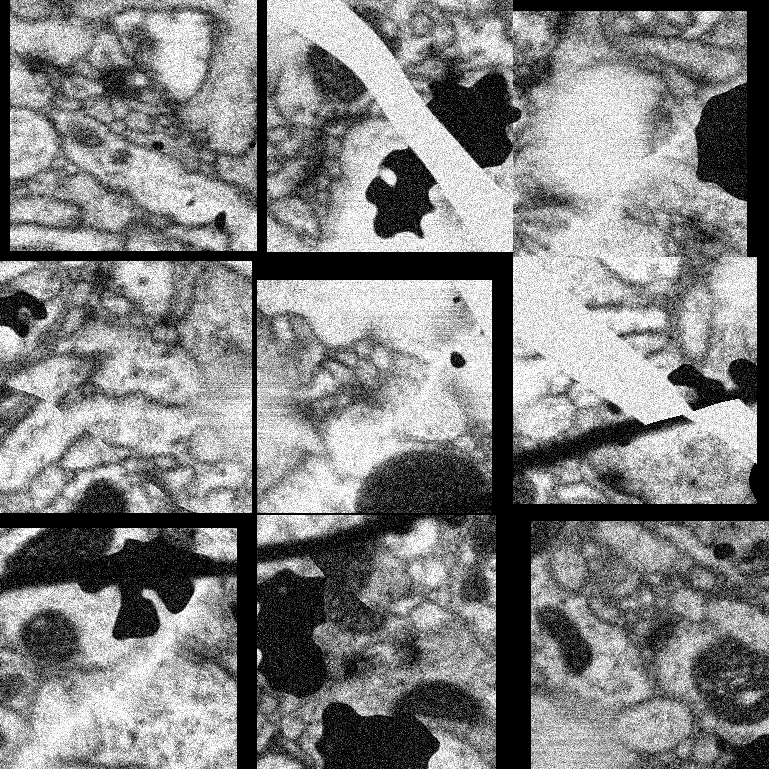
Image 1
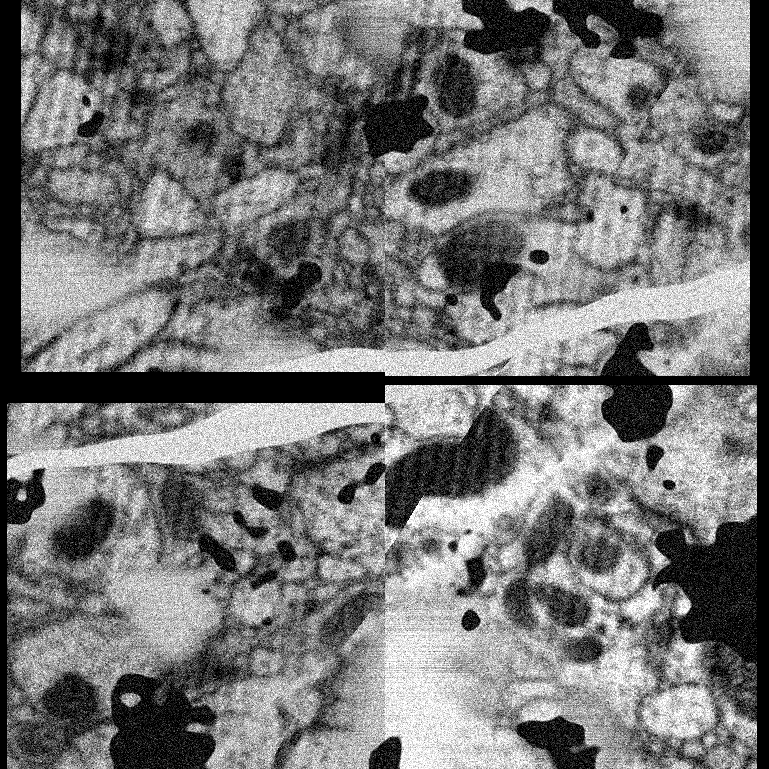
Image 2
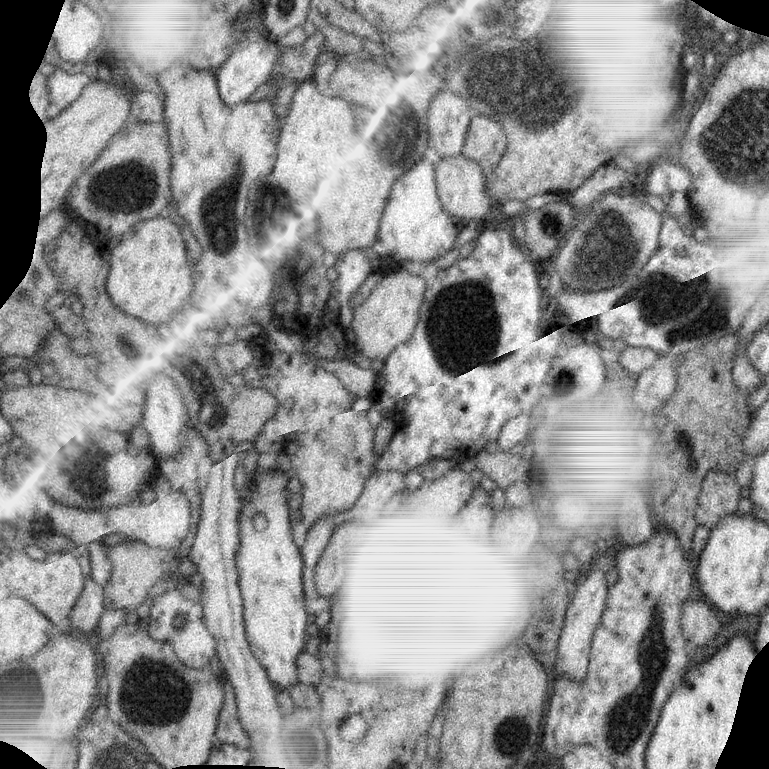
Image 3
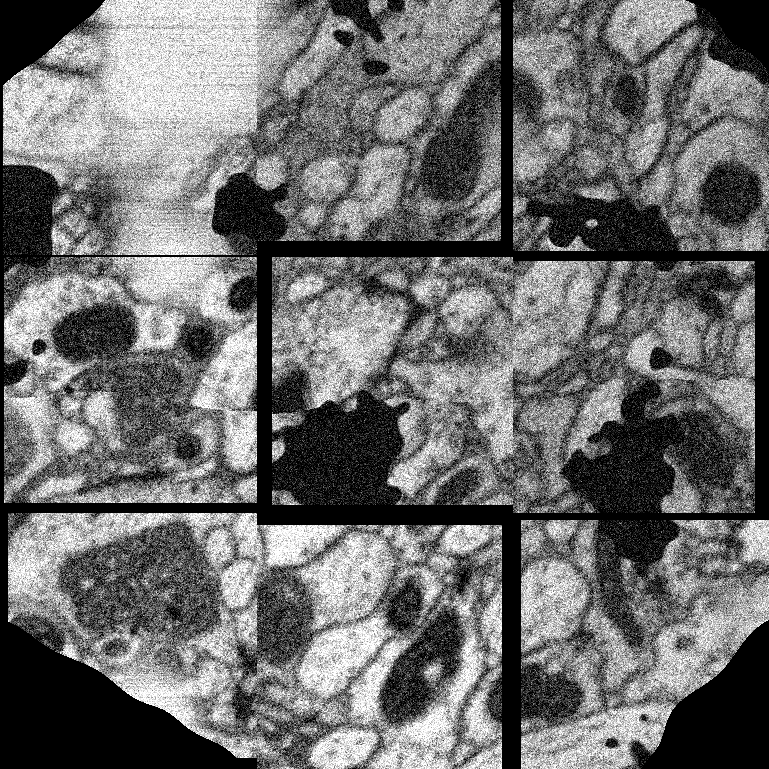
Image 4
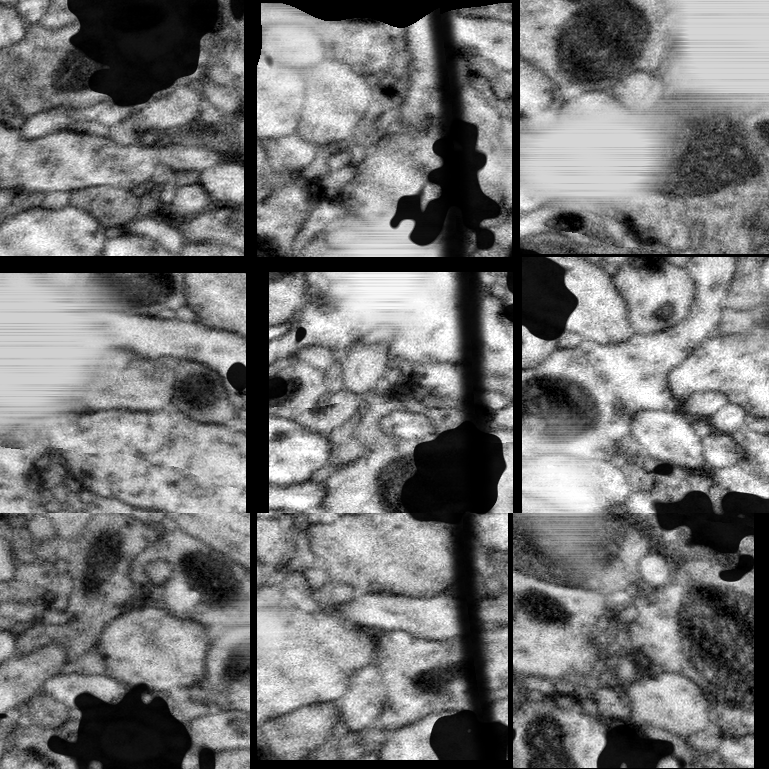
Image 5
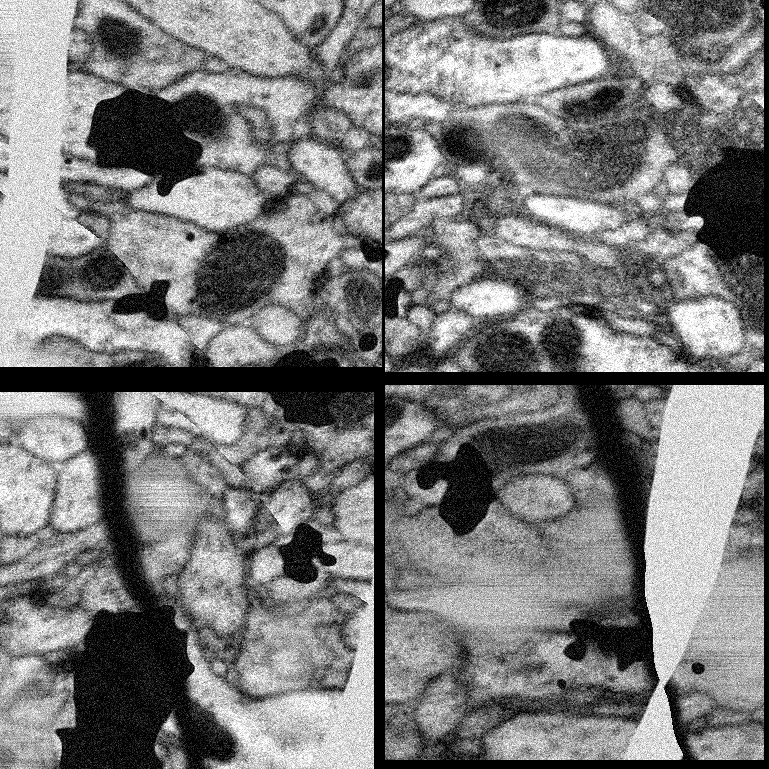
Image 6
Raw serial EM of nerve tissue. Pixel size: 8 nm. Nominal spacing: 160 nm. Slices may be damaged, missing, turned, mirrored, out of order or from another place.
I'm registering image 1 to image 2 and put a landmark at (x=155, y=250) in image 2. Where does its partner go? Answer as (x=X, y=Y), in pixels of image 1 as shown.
(x=120, y=286)

